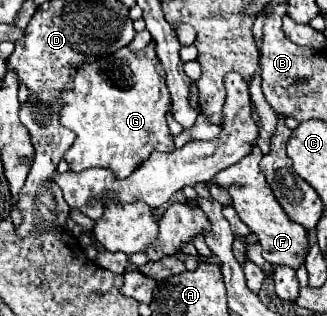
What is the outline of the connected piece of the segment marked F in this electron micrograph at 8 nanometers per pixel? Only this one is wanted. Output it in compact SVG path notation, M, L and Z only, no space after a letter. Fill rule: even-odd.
M254 146L250 150L248 156L244 156L238 164L222 170L220 174L216 174L214 182L228 190L230 198L232 198L232 206L236 208L240 220L250 228L252 234L258 236L260 246L262 246L262 256L266 262L278 266L290 266L290 268L298 268L304 262L304 254L308 248L308 240L306 240L306 228L300 224L294 224L290 218L286 218L284 210L280 208L280 204L276 202L266 178L262 176L258 164L262 160L262 150L258 146Z

